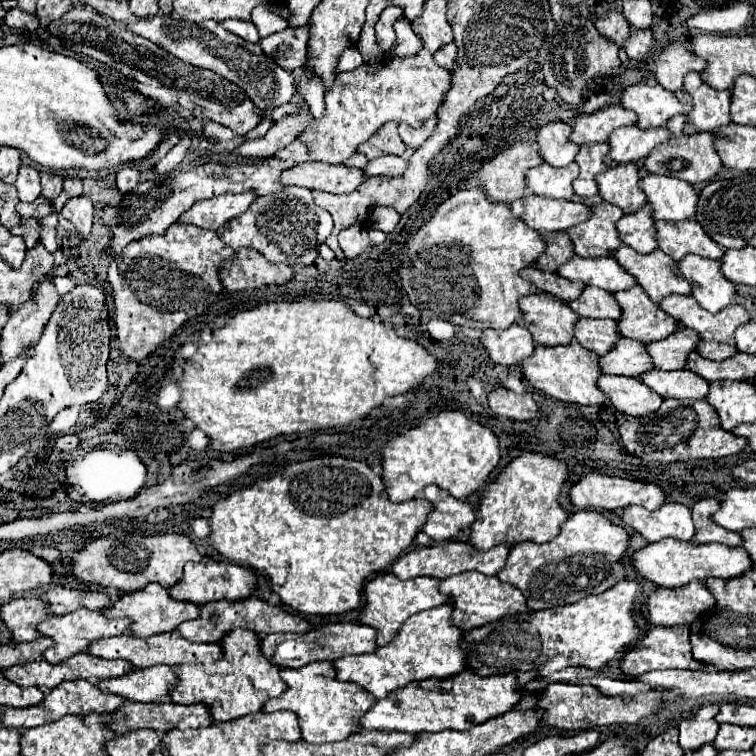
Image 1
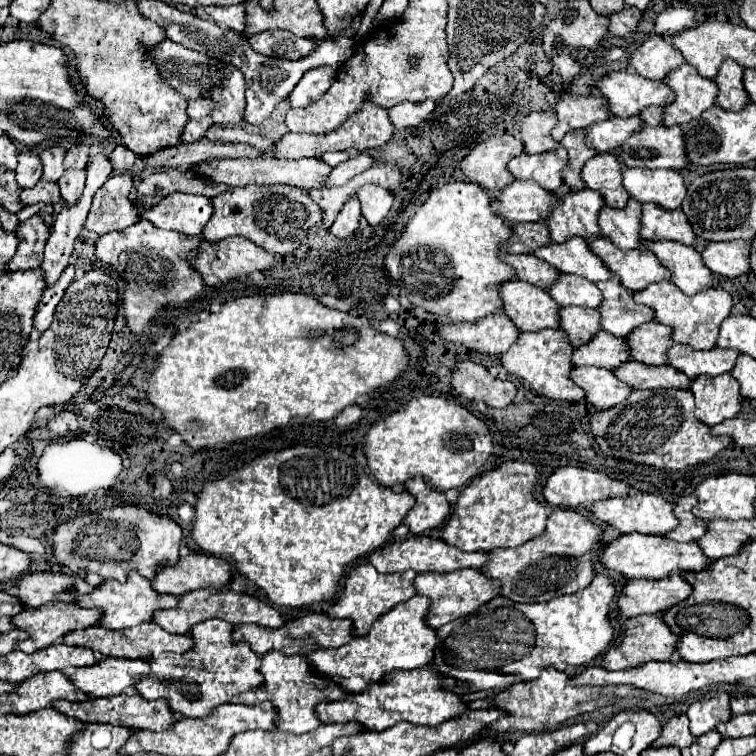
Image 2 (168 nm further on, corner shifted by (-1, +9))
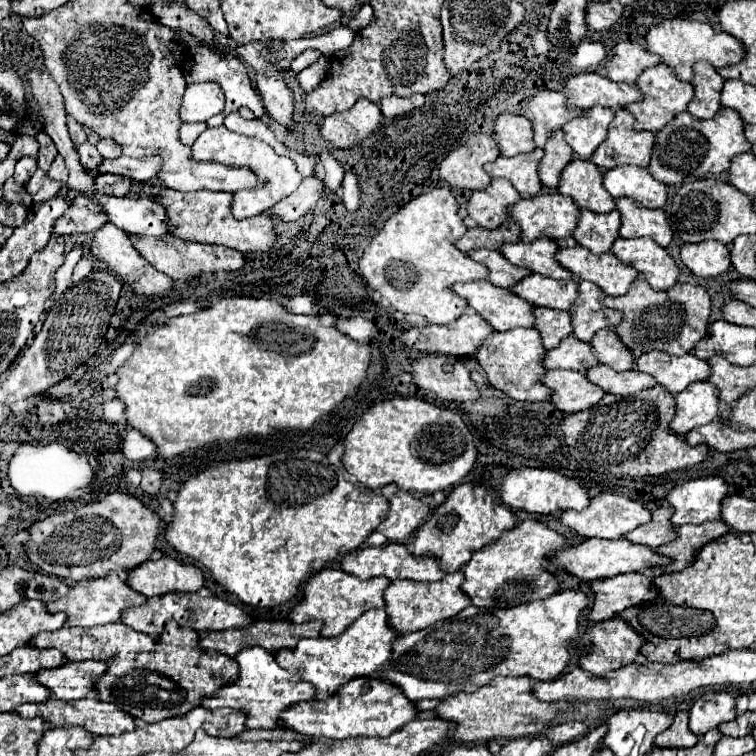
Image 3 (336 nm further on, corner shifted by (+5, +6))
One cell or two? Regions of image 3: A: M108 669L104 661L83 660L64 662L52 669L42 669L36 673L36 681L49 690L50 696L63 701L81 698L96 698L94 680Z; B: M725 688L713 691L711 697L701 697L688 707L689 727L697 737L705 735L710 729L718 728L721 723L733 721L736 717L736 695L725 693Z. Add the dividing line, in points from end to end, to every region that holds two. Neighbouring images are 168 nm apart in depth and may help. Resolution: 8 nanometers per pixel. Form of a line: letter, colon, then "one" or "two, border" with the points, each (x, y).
A: one
B: one

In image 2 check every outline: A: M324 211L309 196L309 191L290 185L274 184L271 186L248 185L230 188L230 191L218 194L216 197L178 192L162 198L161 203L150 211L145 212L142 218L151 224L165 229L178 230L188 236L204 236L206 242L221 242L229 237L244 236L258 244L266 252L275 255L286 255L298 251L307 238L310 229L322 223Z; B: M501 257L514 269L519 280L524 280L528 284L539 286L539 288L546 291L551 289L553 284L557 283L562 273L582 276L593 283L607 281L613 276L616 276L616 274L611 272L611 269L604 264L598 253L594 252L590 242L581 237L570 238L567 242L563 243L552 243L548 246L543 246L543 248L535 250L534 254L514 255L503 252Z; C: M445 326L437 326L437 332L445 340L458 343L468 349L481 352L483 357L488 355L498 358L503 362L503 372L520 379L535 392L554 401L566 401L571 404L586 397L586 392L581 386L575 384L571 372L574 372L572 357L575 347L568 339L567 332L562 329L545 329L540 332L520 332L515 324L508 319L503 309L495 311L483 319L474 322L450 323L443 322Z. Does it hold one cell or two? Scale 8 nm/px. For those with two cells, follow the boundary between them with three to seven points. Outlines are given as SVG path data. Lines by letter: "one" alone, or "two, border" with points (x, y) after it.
A: two, border (212, 197), (213, 214), (202, 228), (202, 234)
B: two, border (533, 255), (544, 259), (561, 273)
C: two, border (522, 333), (510, 347), (498, 359)

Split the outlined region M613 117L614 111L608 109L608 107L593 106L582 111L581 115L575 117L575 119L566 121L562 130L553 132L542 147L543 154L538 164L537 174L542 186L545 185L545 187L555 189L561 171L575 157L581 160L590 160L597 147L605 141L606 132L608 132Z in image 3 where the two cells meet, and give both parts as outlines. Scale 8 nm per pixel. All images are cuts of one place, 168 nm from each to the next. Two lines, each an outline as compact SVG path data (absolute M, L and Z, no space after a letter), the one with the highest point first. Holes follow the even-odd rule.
M593 106L563 124L565 142L569 144L576 158L591 159L597 147L605 141L613 117L614 111L608 107Z
M557 130L551 134L544 143L542 152L542 158L537 169L539 181L541 181L542 186L555 189L561 171L575 158L573 150L565 142L563 130Z

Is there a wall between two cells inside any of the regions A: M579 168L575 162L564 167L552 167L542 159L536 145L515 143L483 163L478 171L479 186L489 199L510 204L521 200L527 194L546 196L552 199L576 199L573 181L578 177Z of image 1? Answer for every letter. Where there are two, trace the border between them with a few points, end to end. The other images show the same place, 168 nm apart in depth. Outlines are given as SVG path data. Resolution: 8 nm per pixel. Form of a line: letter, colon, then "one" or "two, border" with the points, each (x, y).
A: two, border (545, 162), (530, 167), (525, 172), (524, 180), (528, 192)

